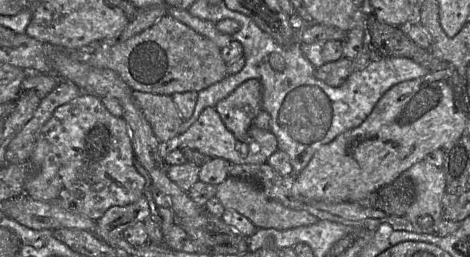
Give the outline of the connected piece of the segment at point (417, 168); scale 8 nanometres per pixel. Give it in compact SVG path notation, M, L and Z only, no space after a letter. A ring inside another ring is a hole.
M422 160L404 171L413 182L415 188L415 198L406 211L404 217L413 225L432 226L443 219L442 197L446 192L446 180L442 167L434 166Z

